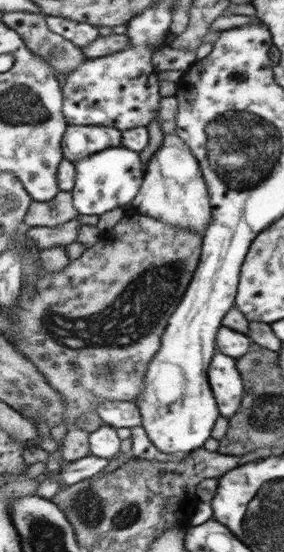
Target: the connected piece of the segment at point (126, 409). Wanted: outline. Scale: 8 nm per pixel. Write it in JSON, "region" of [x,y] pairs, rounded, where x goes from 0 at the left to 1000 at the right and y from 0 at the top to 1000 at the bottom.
{"region":[[[377,725],[352,730],[335,746],[373,768],[405,777],[496,772],[493,745],[468,726]]]}

